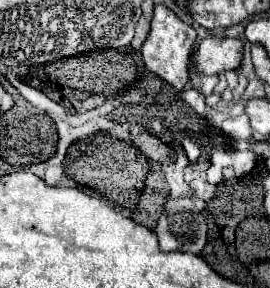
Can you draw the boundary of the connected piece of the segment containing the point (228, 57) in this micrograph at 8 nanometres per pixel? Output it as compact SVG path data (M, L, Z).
M206 38L196 52L196 64L202 74L222 74L236 70L244 58L244 42L238 38Z

